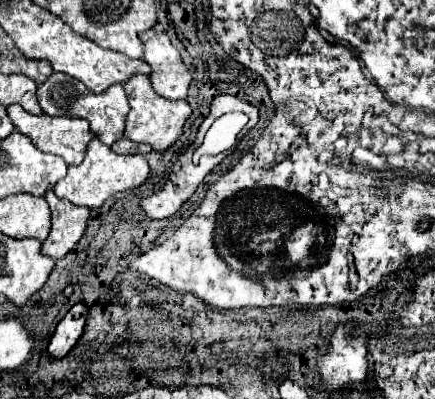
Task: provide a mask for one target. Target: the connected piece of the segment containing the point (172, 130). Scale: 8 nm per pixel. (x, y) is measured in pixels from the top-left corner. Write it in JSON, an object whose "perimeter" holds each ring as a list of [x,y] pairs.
{"perimeter":[[[133,75],[125,83],[125,91],[129,97],[131,111],[127,115],[127,127],[125,137],[135,143],[149,143],[155,151],[165,151],[171,147],[183,133],[183,125],[191,115],[191,107],[187,101],[169,101],[157,95],[151,87],[151,81],[147,75]]]}

